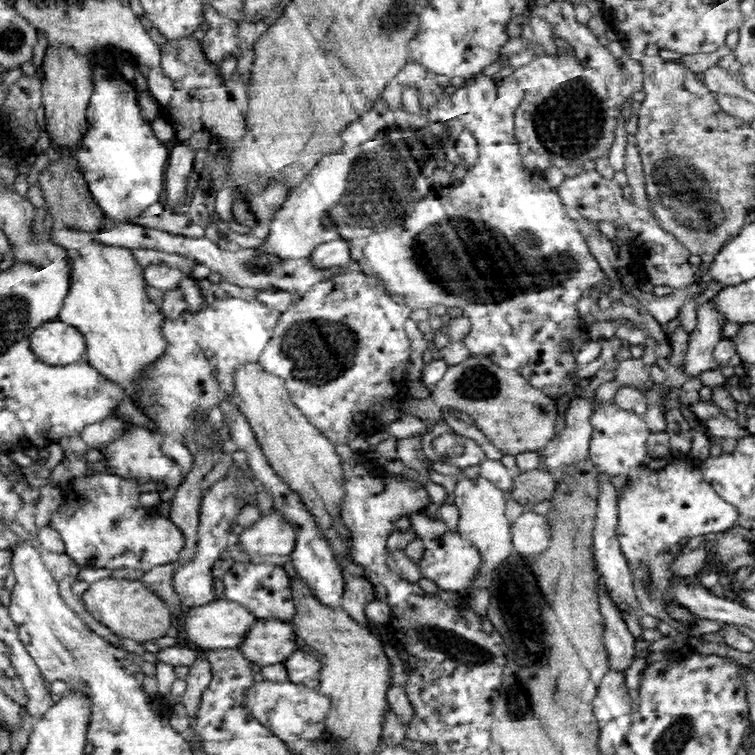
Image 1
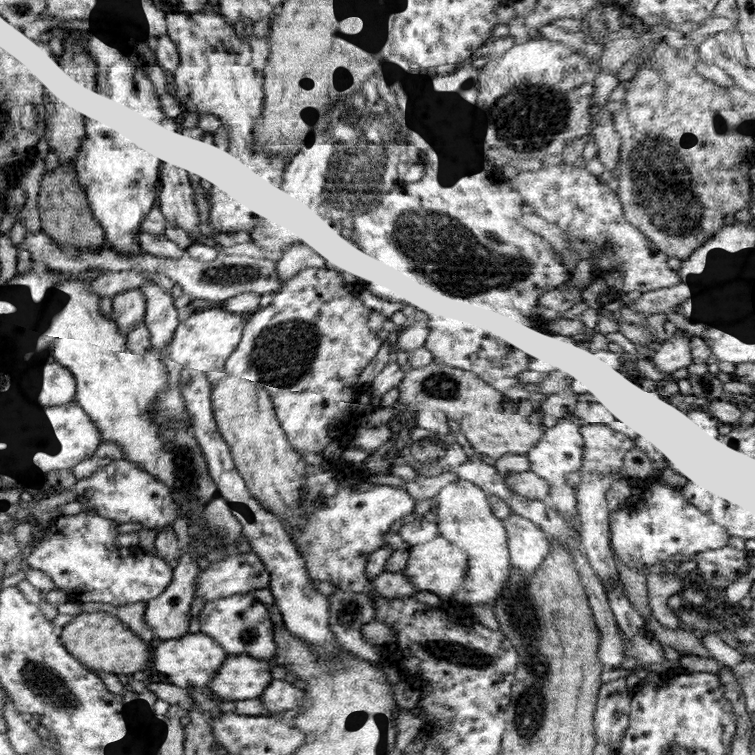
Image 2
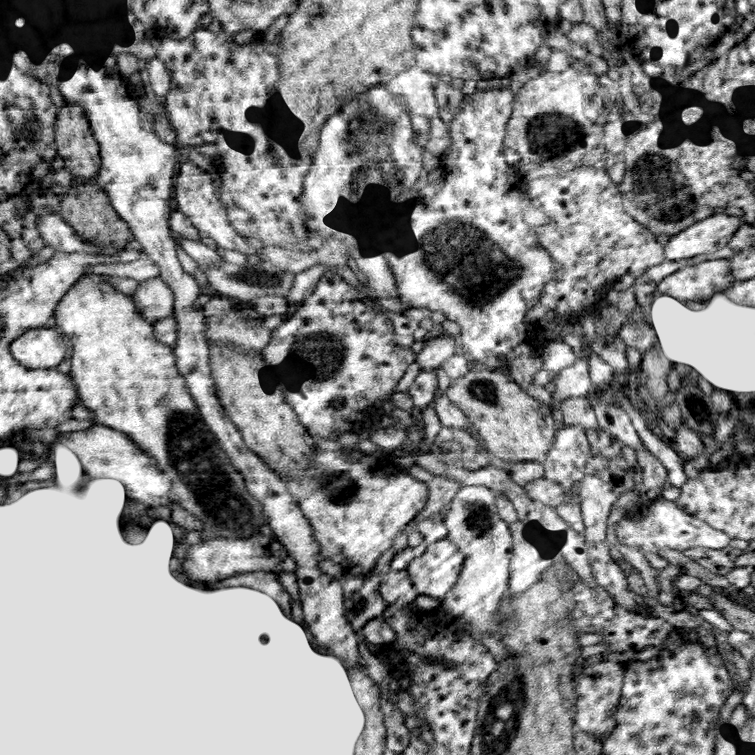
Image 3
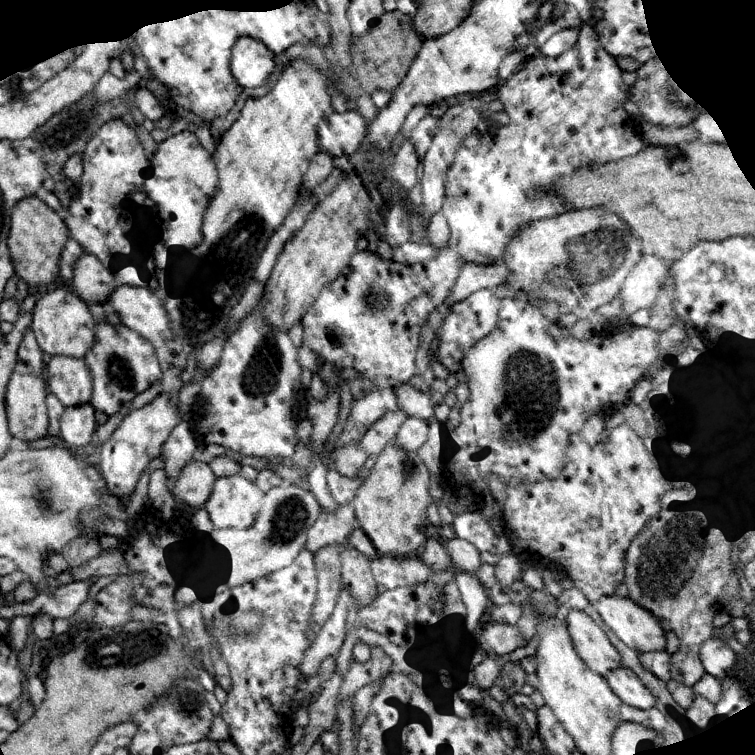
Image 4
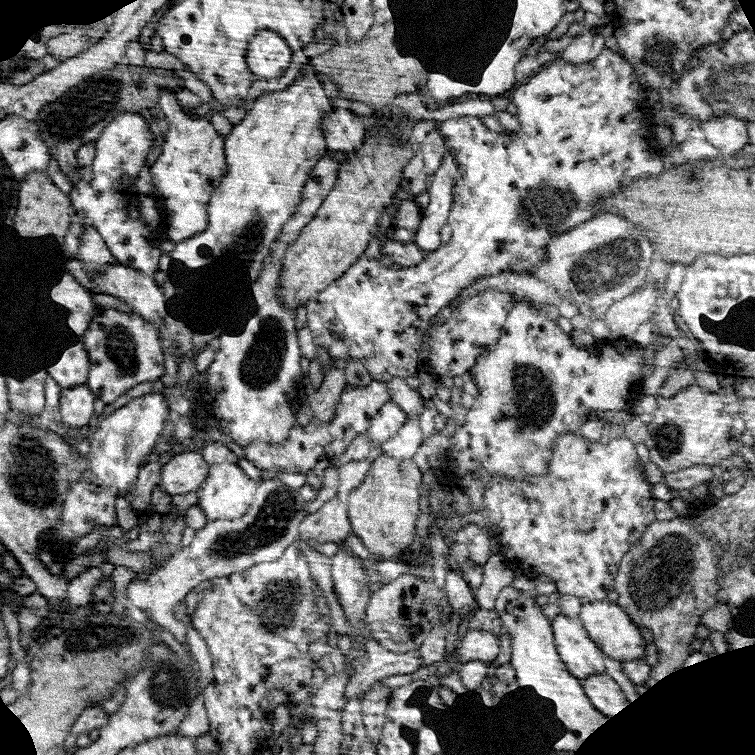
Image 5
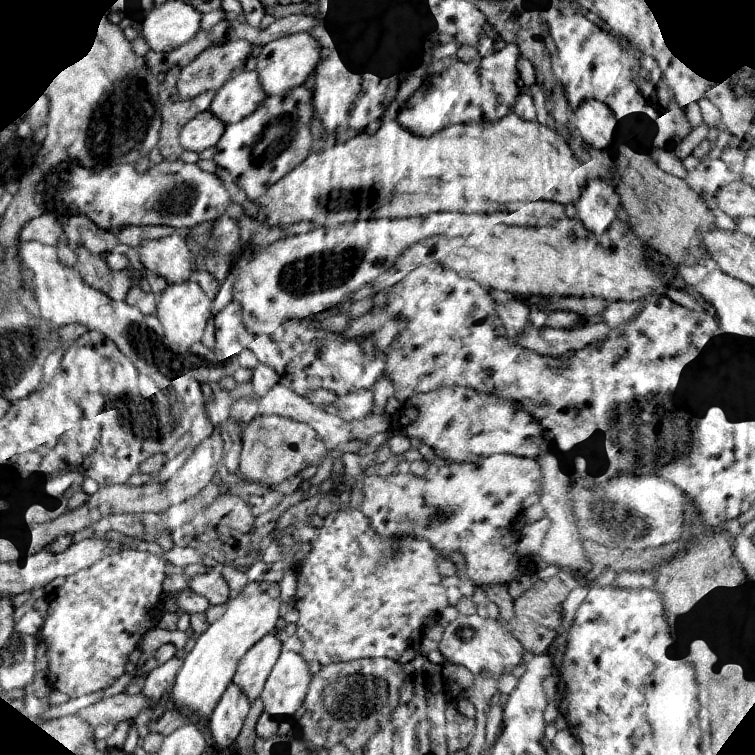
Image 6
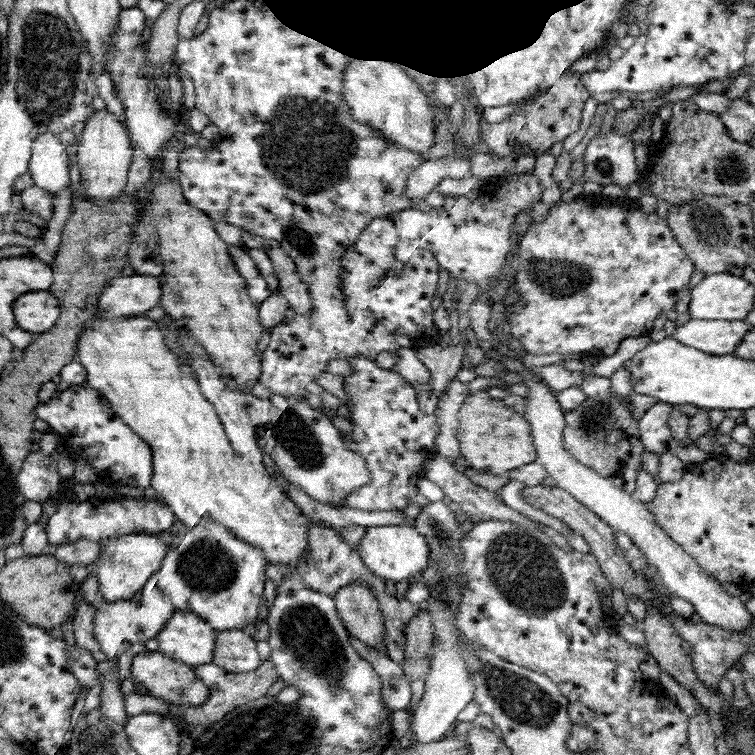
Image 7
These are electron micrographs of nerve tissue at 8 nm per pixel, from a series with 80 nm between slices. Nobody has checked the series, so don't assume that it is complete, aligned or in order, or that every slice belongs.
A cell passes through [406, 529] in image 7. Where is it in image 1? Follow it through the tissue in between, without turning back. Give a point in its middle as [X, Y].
[450, 562]

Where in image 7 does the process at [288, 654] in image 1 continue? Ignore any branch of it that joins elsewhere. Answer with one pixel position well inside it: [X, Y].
[185, 638]

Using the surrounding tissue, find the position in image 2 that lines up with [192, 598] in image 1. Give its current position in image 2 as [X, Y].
[171, 631]

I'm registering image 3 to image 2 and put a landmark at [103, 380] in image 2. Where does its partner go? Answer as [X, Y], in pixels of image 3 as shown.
[99, 348]

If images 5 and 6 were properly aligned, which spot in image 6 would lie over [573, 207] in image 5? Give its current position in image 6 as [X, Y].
[664, 456]

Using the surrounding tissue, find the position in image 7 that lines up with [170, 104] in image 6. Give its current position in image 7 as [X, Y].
[227, 702]

